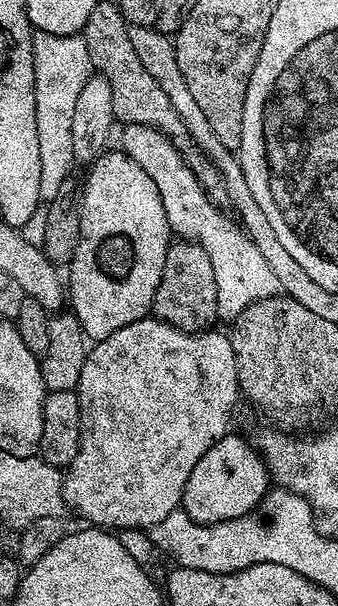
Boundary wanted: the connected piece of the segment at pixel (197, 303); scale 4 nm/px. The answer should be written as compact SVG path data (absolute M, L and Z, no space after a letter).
M175 240L167 248L165 268L161 272L161 284L153 296L150 313L156 318L168 322L190 334L201 330L210 330L216 325L217 312L217 276L213 276L213 264L205 250L190 240Z

